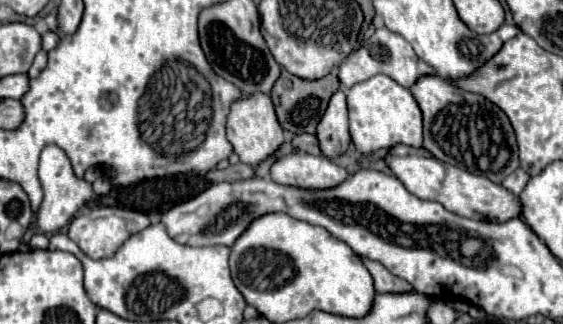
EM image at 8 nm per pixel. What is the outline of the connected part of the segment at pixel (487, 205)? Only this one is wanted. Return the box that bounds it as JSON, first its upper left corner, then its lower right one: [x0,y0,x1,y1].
[386,146,520,222]

